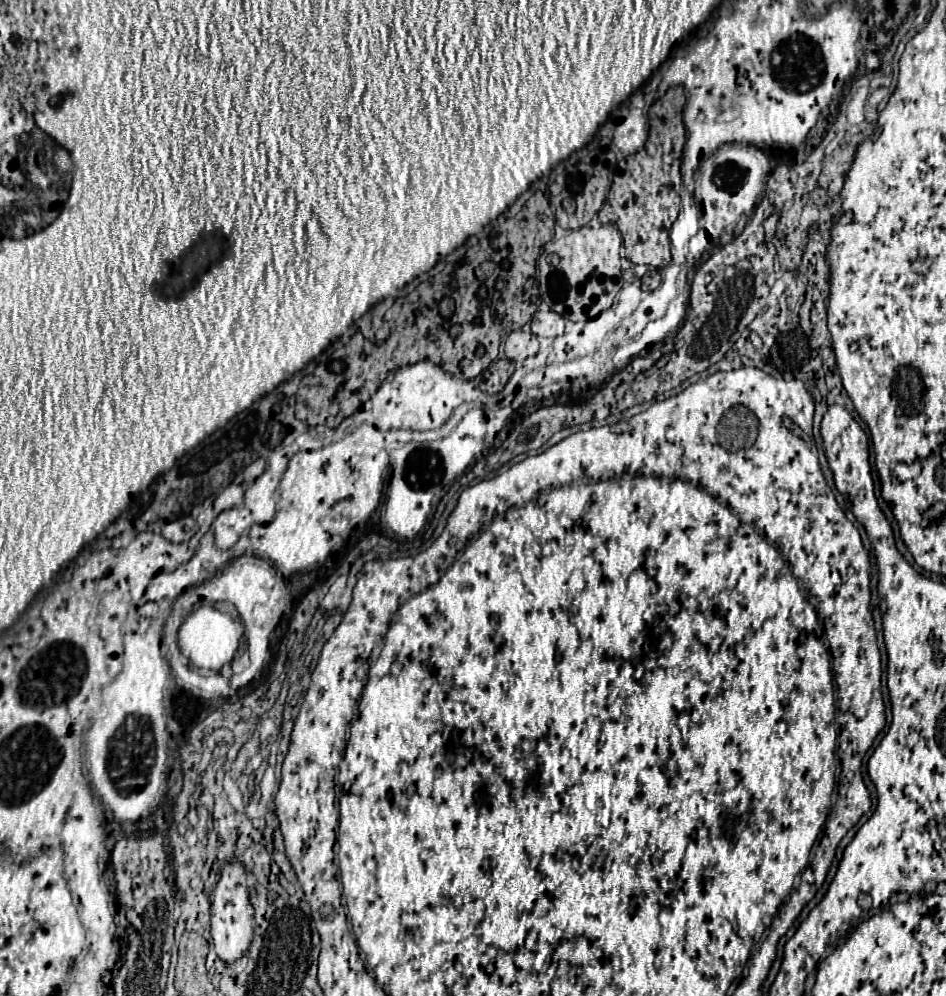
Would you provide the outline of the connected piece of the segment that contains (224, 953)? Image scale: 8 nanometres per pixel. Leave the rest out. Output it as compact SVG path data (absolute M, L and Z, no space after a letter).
M239 862L227 864L219 884L213 890L213 900L211 900L211 936L215 950L221 960L233 962L241 958L251 944L253 938L253 906L249 902L249 882L247 882L247 872Z

